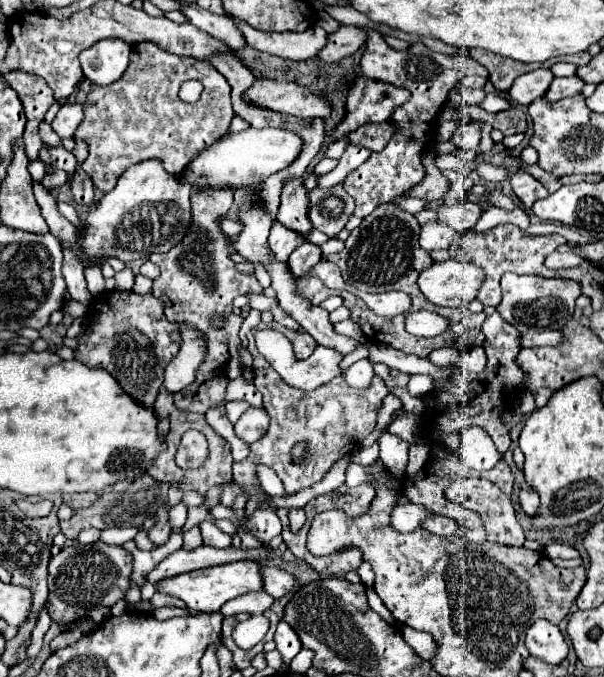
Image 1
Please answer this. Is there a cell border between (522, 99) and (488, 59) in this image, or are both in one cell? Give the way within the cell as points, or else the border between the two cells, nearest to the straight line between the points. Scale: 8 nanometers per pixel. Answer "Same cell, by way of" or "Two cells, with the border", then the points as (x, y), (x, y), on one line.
Two cells, with the border (506, 94), (508, 88), (513, 86), (517, 77), (537, 69), (551, 68)

